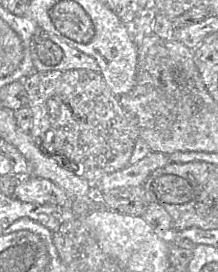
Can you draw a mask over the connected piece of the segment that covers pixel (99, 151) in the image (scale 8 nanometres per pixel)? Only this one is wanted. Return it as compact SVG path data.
M91 70L35 71L22 80L27 92L27 107L32 113L30 135L48 156L58 160L77 176L94 183L99 177L127 167L139 138L137 119L120 105L100 72Z

